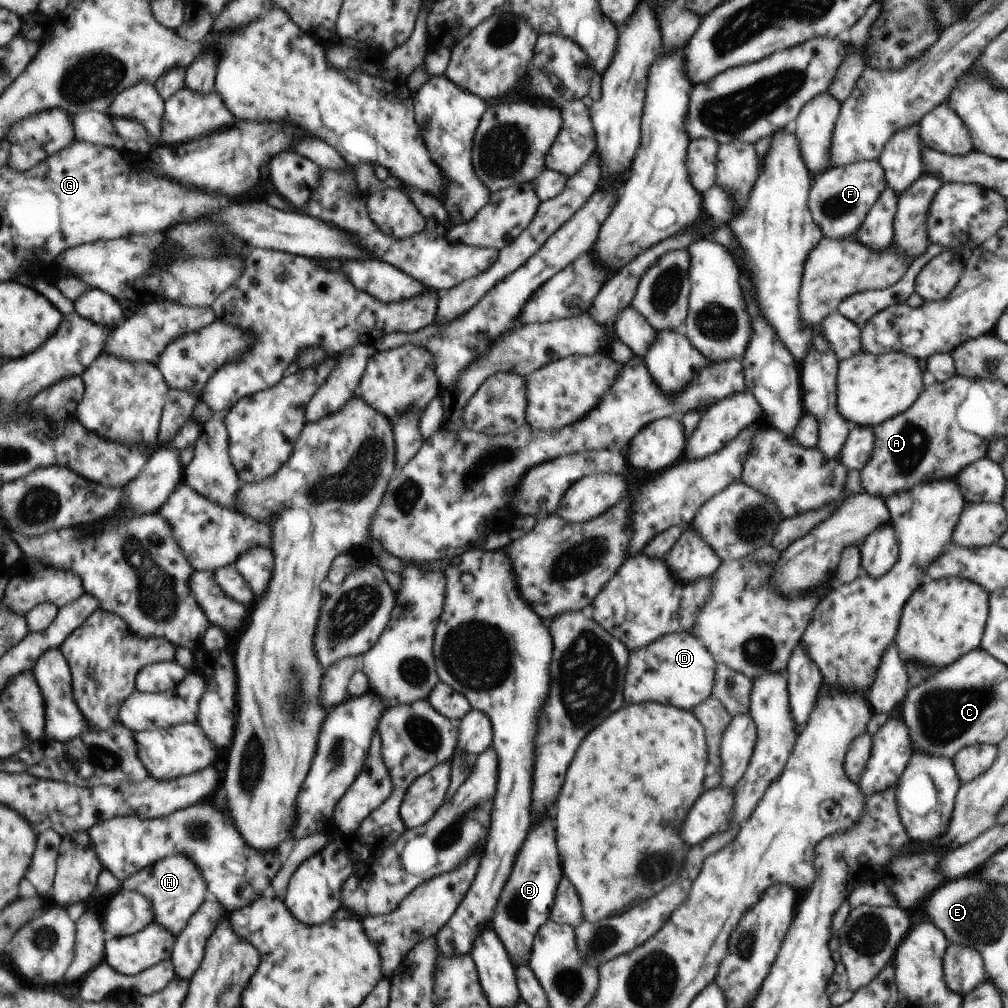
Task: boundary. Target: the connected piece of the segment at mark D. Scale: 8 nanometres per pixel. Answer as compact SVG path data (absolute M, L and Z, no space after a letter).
M670 633L636 652L630 652L624 700L628 704L658 702L692 711L713 692L717 662L690 633Z

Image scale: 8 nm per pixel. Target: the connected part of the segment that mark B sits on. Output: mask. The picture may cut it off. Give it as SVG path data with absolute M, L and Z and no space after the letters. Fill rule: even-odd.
M552 818L542 820L542 824L536 824L530 836L526 838L518 860L514 864L514 872L510 874L510 880L506 882L506 888L502 890L502 900L498 902L498 908L494 910L492 928L498 934L502 944L506 946L506 952L514 966L529 966L531 950L534 939L542 924L550 918L550 910L554 906L556 888L562 880L556 840L554 840L554 828Z

